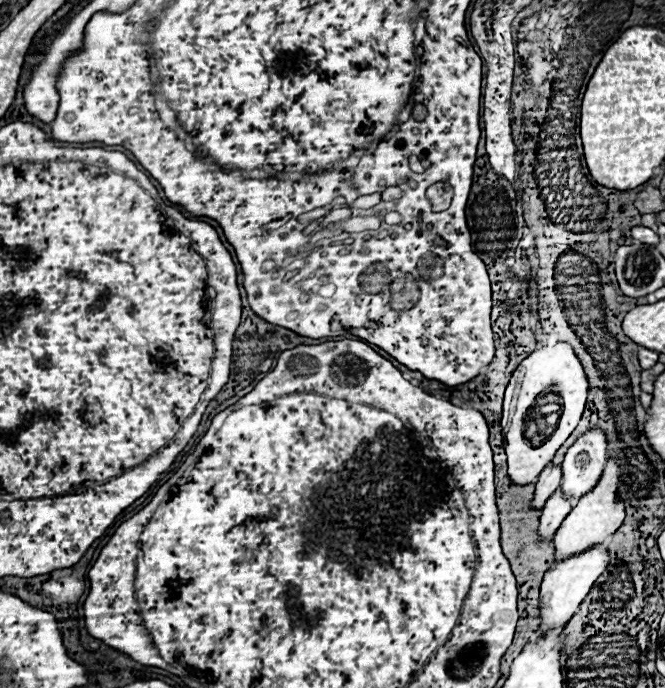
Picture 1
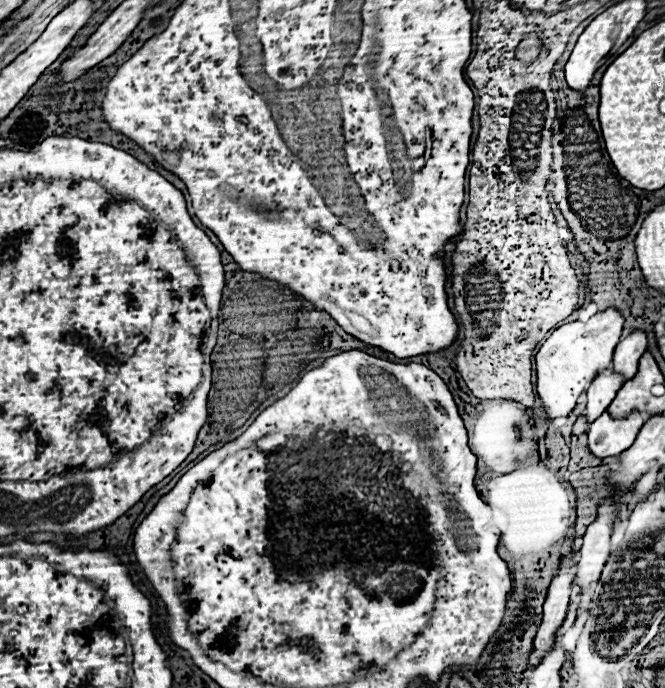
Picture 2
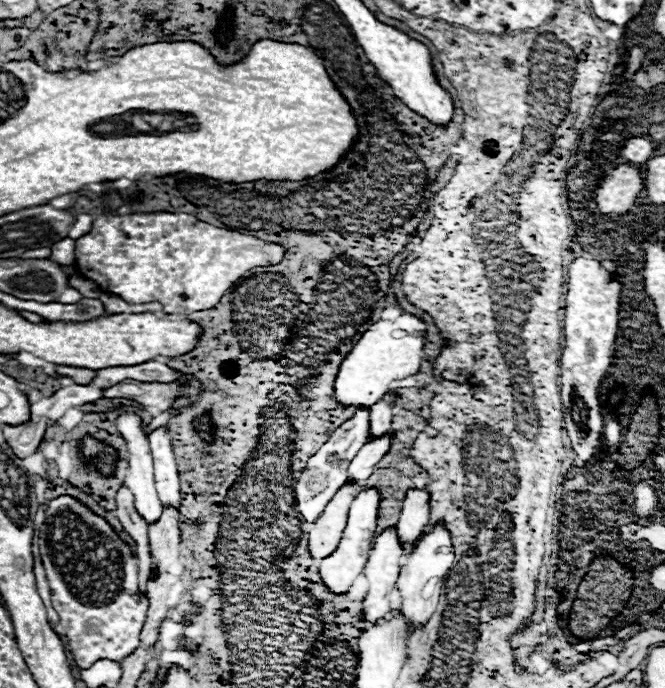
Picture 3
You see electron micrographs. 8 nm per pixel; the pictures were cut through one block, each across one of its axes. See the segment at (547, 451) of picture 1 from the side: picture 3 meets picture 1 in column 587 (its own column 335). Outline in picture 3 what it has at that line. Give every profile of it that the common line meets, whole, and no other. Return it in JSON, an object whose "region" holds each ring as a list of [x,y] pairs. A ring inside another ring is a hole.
{"region":[[[402,314],[396,318],[396,322],[380,320],[372,324],[340,362],[334,380],[336,402],[340,402],[342,406],[370,408],[390,388],[394,388],[396,382],[414,376],[420,370],[420,362],[424,356],[424,332],[426,324],[412,314]]]}

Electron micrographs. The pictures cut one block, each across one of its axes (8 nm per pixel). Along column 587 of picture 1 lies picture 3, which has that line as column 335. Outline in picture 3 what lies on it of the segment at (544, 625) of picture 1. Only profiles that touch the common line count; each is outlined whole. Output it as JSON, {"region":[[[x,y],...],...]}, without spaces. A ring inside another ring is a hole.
{"region":[[[374,488],[366,490],[366,492],[360,492],[350,504],[348,524],[344,528],[344,534],[342,534],[342,540],[340,540],[338,548],[332,555],[320,560],[320,580],[324,582],[324,586],[332,594],[346,594],[350,590],[350,586],[354,584],[354,580],[358,578],[358,574],[364,570],[364,566],[368,562],[368,550],[370,550],[374,530],[376,530],[378,502],[380,502],[380,496]]]}

